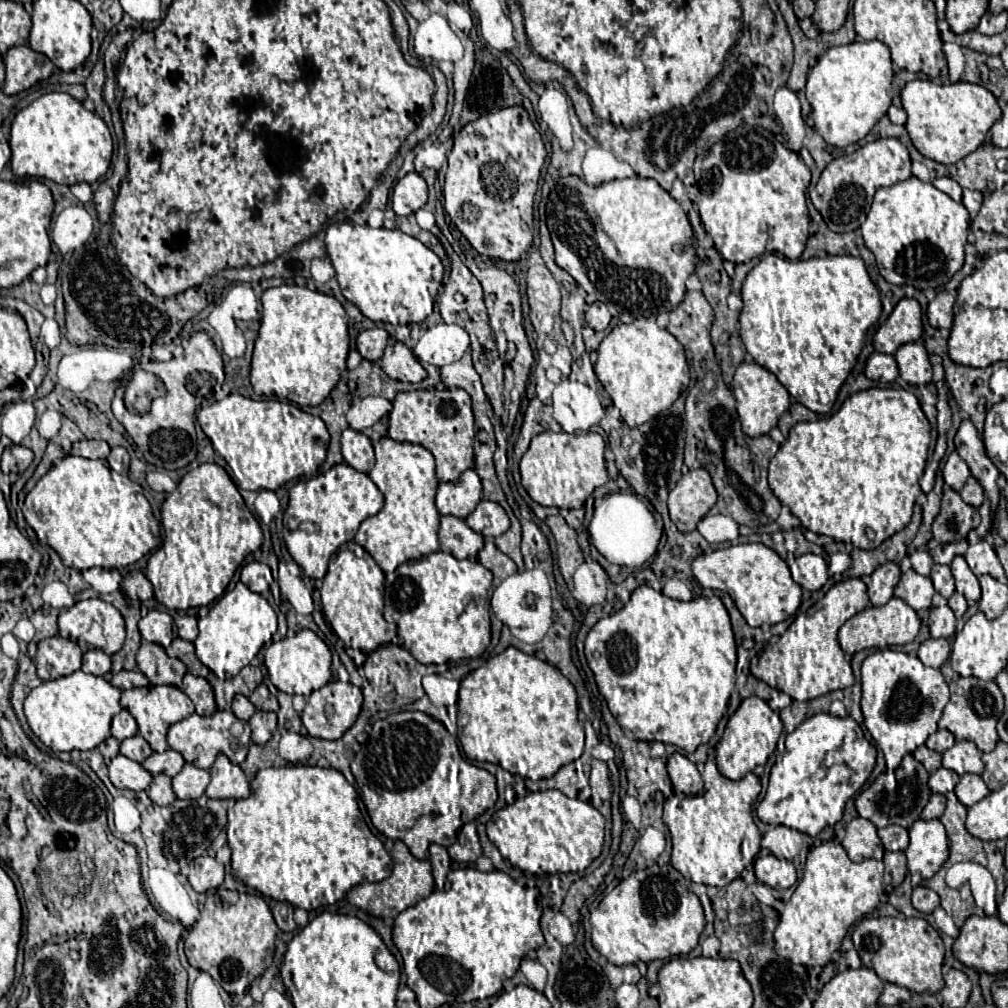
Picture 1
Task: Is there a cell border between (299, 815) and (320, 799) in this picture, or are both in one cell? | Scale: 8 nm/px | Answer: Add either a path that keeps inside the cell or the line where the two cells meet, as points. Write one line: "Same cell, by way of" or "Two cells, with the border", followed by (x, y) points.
Same cell, by way of (312, 806)

